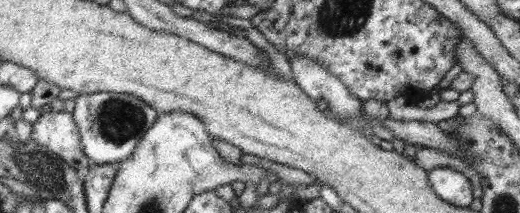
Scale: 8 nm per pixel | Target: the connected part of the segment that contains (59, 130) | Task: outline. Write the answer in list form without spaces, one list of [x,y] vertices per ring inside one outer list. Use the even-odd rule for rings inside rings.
[[[53,111],[40,113],[37,120],[32,123],[29,136],[43,147],[47,147],[53,155],[63,159],[63,163],[75,169],[77,177],[82,179],[89,165],[89,159],[79,151],[80,132],[71,117],[71,113]]]

